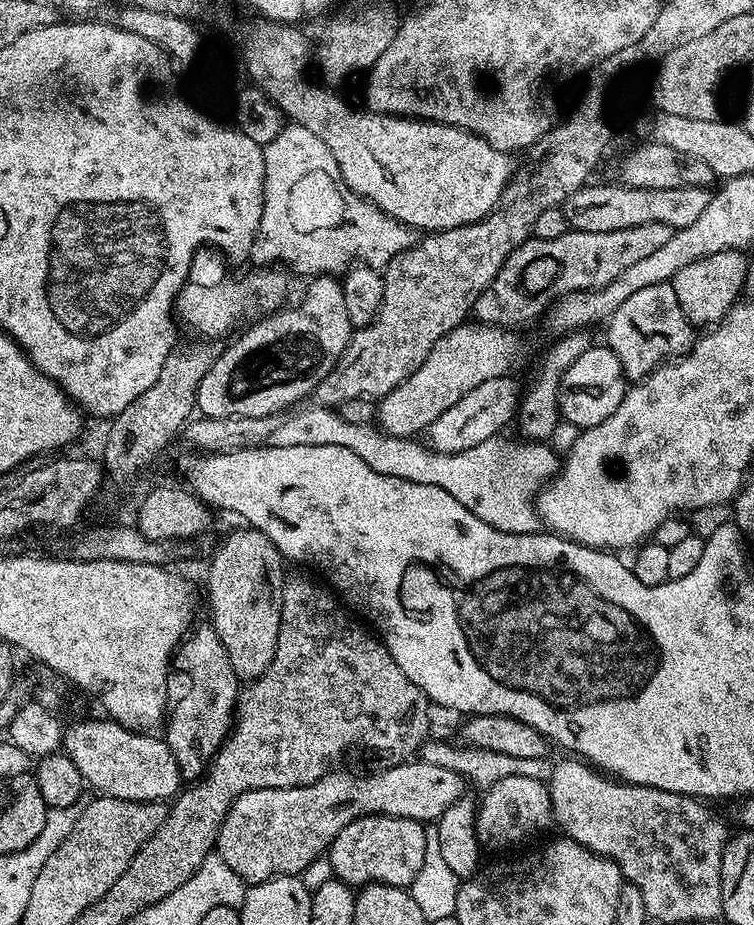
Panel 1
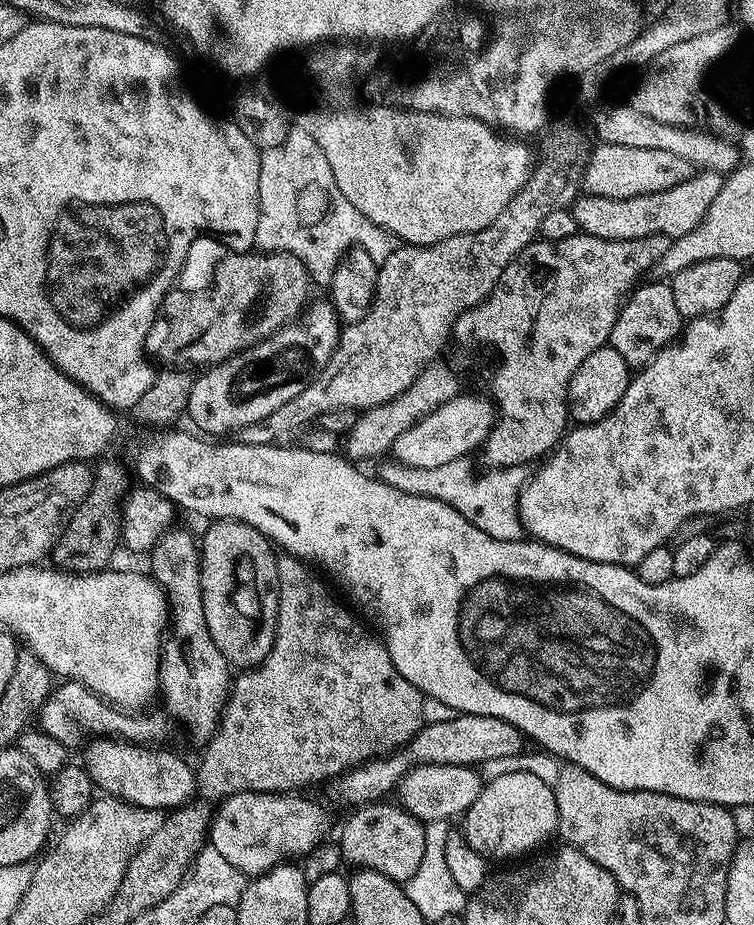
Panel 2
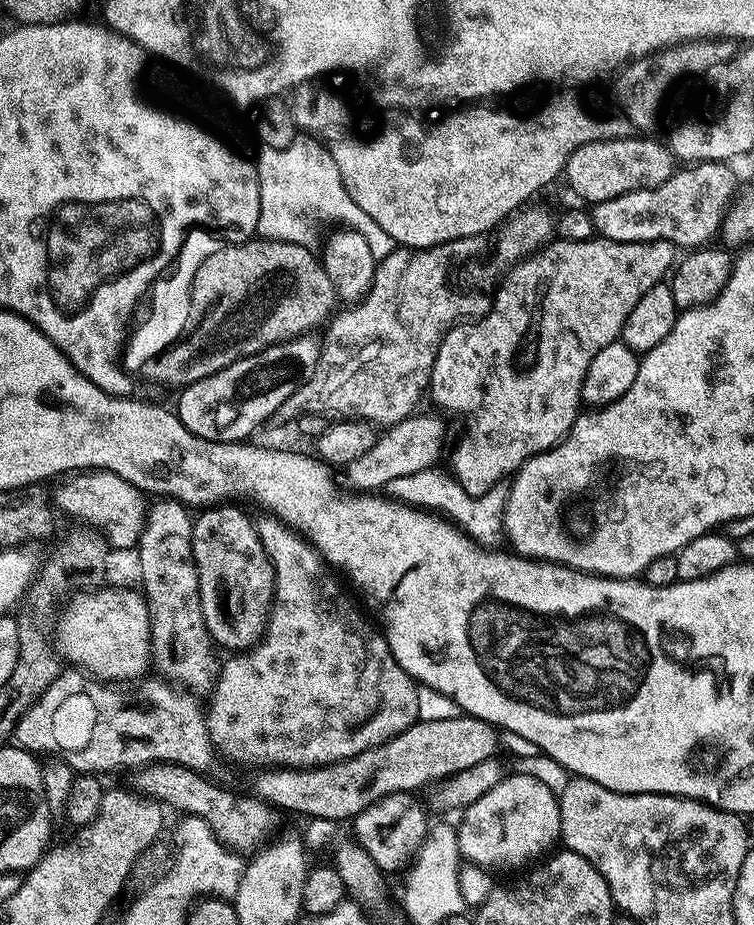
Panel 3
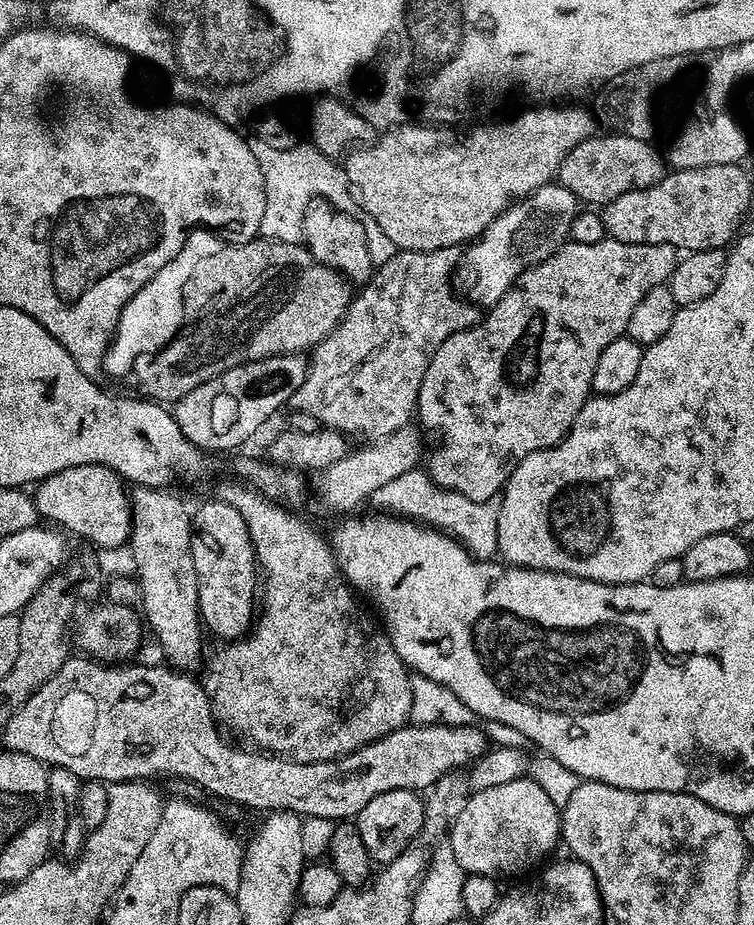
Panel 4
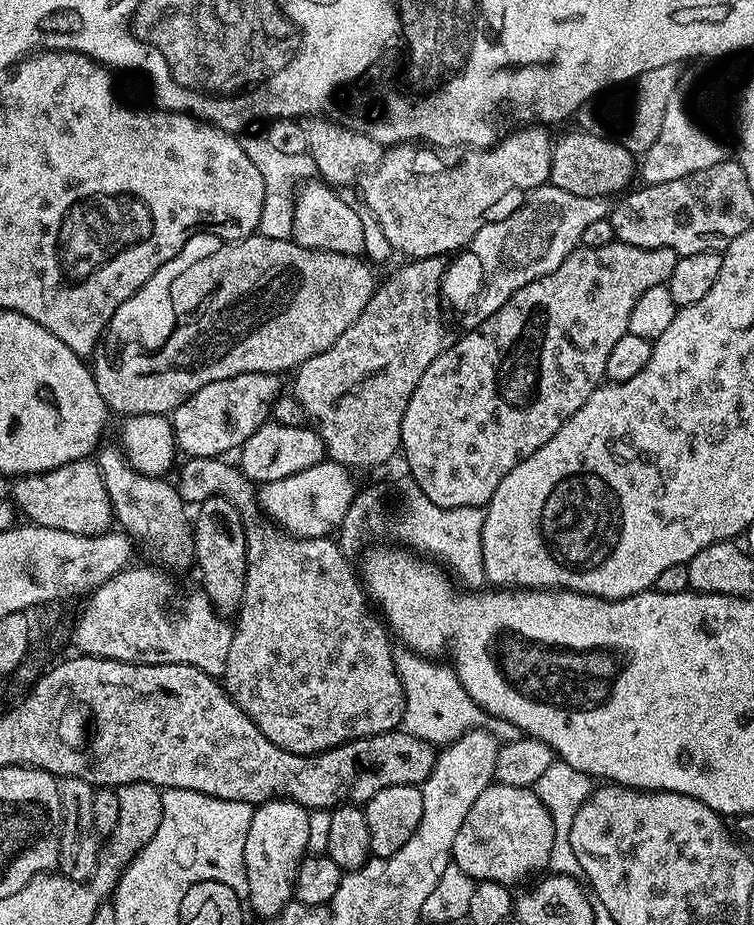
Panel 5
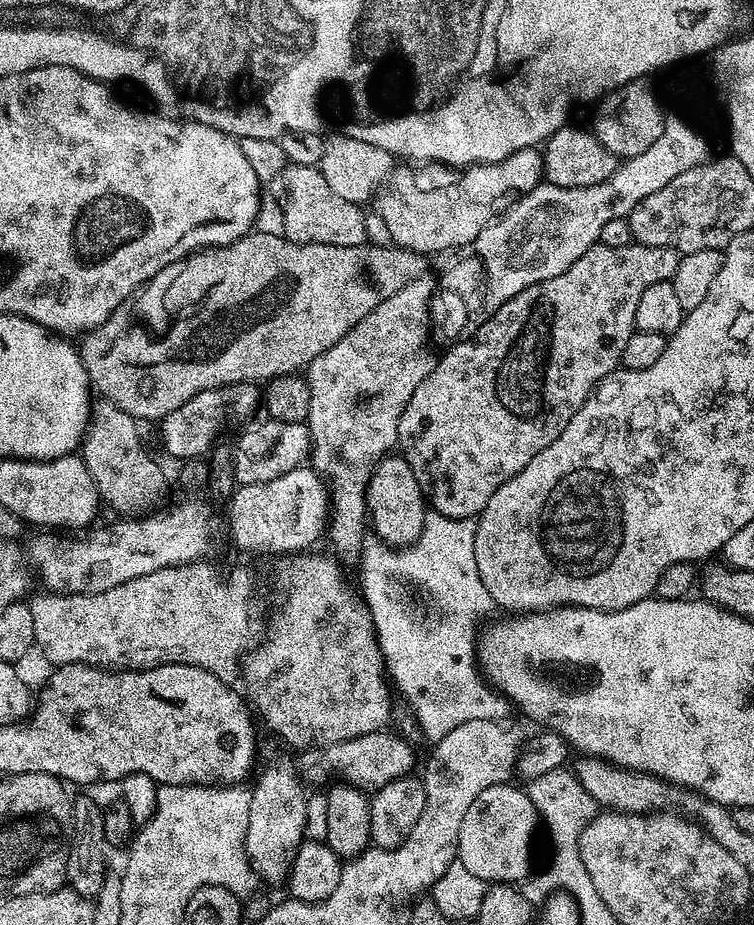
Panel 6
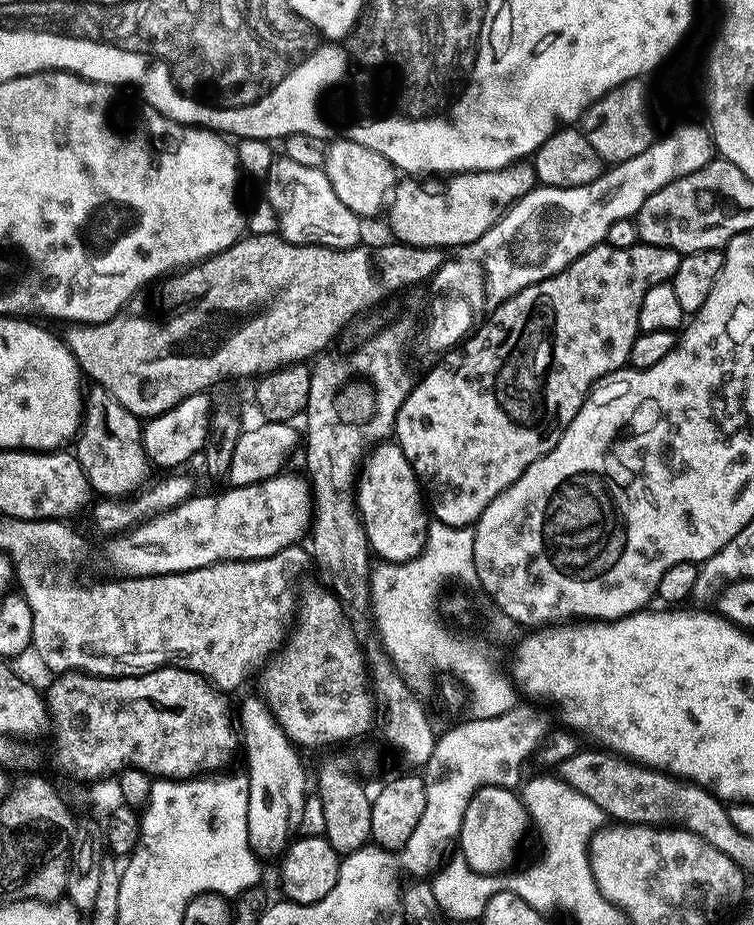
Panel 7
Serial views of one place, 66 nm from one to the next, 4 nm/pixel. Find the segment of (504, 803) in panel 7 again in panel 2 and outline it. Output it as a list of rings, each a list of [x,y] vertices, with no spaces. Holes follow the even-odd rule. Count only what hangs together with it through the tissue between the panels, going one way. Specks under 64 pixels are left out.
[[[530,773],[503,774],[502,777],[489,780],[483,785],[474,804],[463,812],[462,821],[464,821],[462,834],[466,838],[466,842],[470,842],[470,846],[474,850],[478,850],[478,854],[485,860],[489,862],[495,862],[495,860],[515,861],[512,860],[515,856],[526,855],[531,848],[538,847],[547,836],[555,837],[557,835],[560,819],[558,818],[556,789],[542,778]]]

